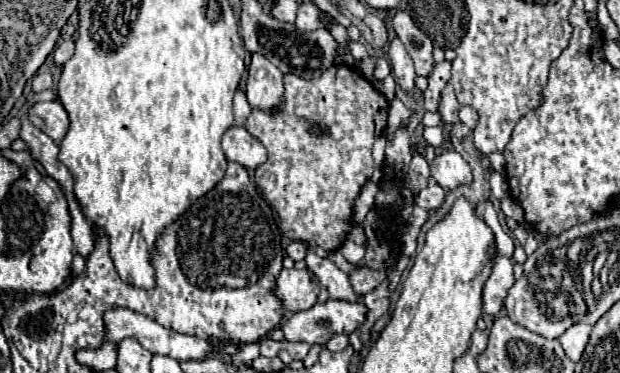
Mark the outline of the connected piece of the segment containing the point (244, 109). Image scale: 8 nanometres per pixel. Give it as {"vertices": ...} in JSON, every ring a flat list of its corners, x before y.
{"vertices":[[237,90,237,94,235,94,233,112,235,112,235,126,243,126,247,116,251,114,251,106,247,104,247,98,245,98,245,94,241,90]]}

